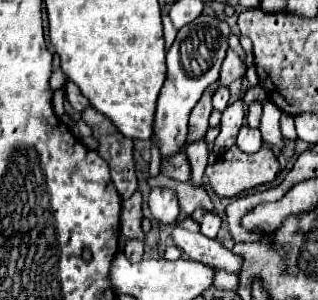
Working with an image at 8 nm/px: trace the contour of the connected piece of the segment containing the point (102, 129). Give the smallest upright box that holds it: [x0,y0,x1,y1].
[83,108,137,200]

